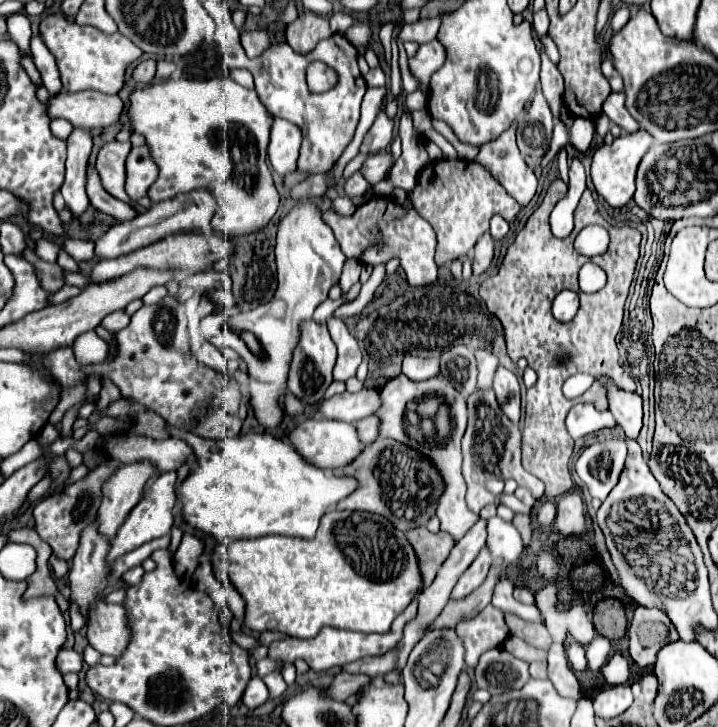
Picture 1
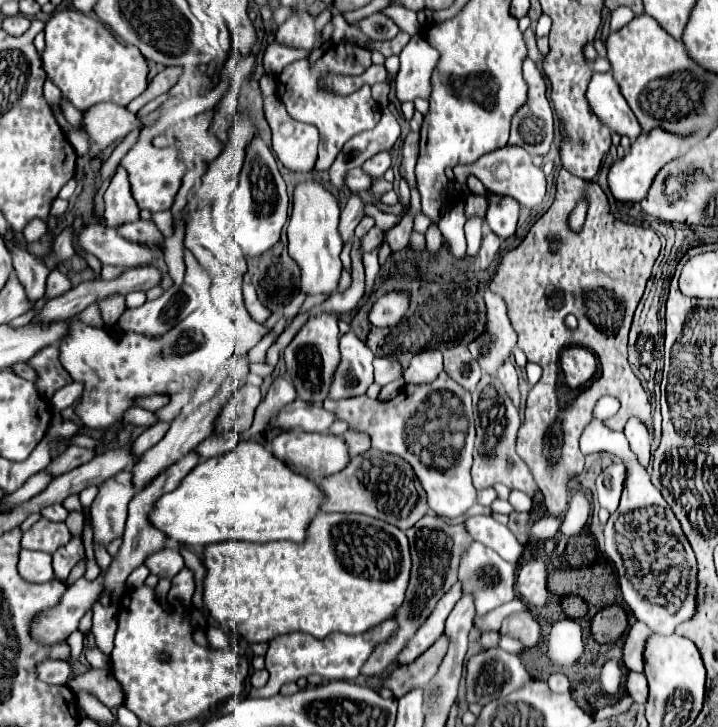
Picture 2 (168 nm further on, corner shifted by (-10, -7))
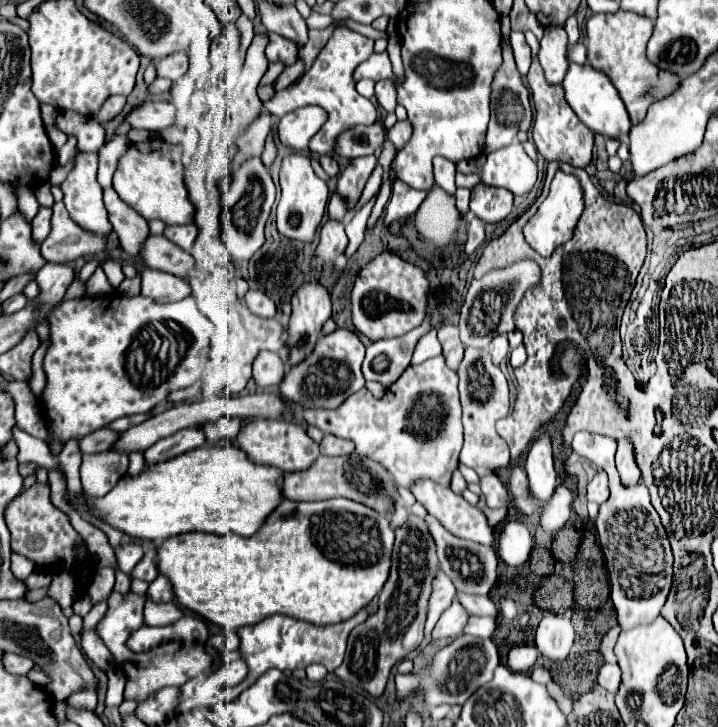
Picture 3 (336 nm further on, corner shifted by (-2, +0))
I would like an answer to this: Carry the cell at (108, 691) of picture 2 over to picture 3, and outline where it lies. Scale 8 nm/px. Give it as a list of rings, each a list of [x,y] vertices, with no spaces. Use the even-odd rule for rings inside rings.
[[[79,691],[75,695],[71,695],[71,699],[67,701],[73,709],[85,709],[85,711],[95,711],[97,707],[97,695],[95,691]]]

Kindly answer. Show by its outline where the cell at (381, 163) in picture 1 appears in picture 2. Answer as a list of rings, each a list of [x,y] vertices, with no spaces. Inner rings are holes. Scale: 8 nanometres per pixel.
[[[355,168],[355,170],[347,172],[345,184],[347,184],[347,188],[351,188],[351,190],[355,190],[355,192],[361,192],[361,190],[369,190],[369,188],[371,188],[373,178],[371,178],[367,172],[363,172],[361,168]]]

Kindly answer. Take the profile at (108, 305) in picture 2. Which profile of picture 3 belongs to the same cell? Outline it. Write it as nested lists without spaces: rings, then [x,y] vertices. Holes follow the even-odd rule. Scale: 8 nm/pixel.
[[[101,267],[95,269],[95,273],[91,275],[91,279],[87,281],[87,295],[107,295],[111,293],[111,285],[107,283],[107,277],[103,273]]]

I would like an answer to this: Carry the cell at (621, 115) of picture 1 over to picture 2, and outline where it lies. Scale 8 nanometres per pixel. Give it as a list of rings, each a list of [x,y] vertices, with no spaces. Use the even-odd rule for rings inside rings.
[[[593,74],[587,90],[587,100],[591,110],[617,134],[625,134],[635,140],[641,134],[641,126],[631,114],[629,104],[625,102],[617,82],[613,76],[607,74]]]

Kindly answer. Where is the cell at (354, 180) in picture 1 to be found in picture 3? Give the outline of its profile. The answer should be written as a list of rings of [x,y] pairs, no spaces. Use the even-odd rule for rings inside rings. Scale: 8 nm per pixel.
[[[327,221],[321,229],[321,241],[317,245],[315,257],[321,263],[331,263],[337,269],[341,269],[345,261],[345,249],[347,249],[347,235],[341,221]]]

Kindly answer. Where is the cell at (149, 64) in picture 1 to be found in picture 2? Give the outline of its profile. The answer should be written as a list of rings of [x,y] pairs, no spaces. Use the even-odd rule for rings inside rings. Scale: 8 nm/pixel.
[[[165,68],[165,70],[161,70],[161,72],[149,82],[149,88],[129,104],[129,110],[131,110],[133,114],[137,114],[139,108],[143,108],[147,102],[151,102],[153,98],[157,98],[159,94],[169,92],[169,88],[171,88],[181,76],[183,76],[183,68]]]

